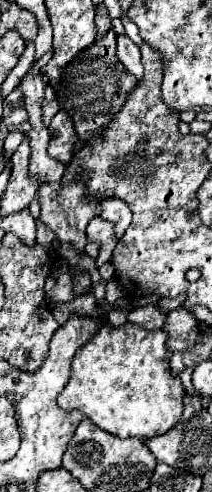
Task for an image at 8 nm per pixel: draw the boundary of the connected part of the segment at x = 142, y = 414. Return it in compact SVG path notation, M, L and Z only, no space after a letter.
M135 324L121 328L101 326L93 338L77 350L71 362L71 376L59 394L63 410L79 410L101 430L119 438L149 438L165 434L177 424L183 410L185 388L181 378L171 374L169 346L163 330L143 330Z

